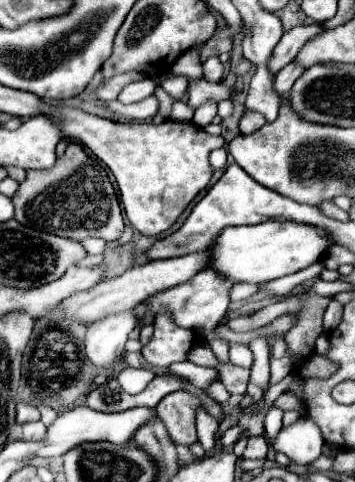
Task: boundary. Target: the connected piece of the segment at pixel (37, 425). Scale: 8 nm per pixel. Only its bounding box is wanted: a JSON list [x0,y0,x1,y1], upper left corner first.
[22,422,48,442]

